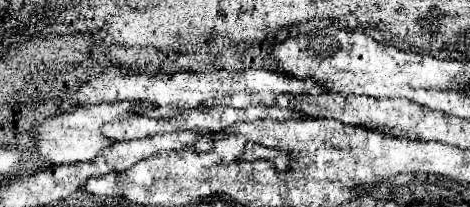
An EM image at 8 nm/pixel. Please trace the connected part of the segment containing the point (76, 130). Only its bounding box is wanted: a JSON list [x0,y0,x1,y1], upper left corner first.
[33,102,137,164]

